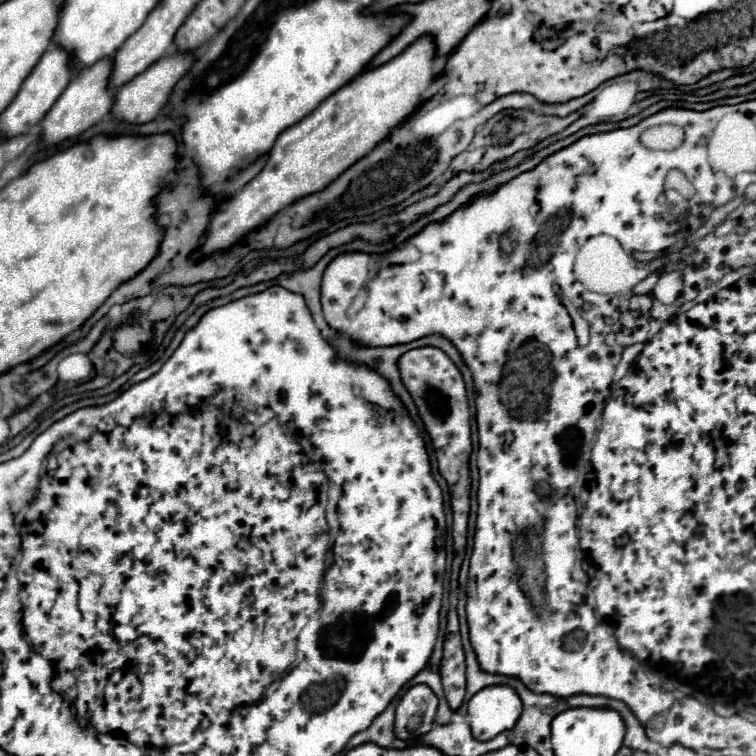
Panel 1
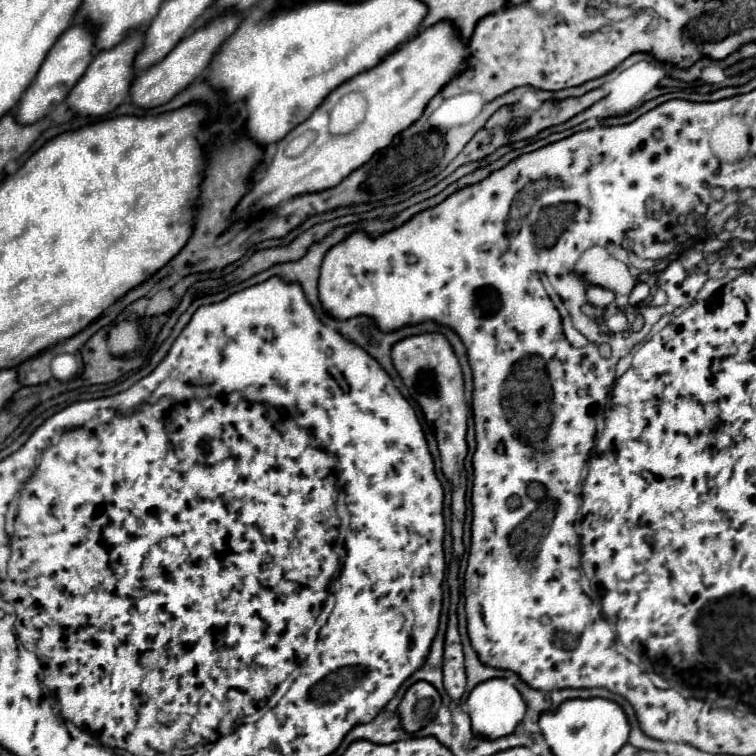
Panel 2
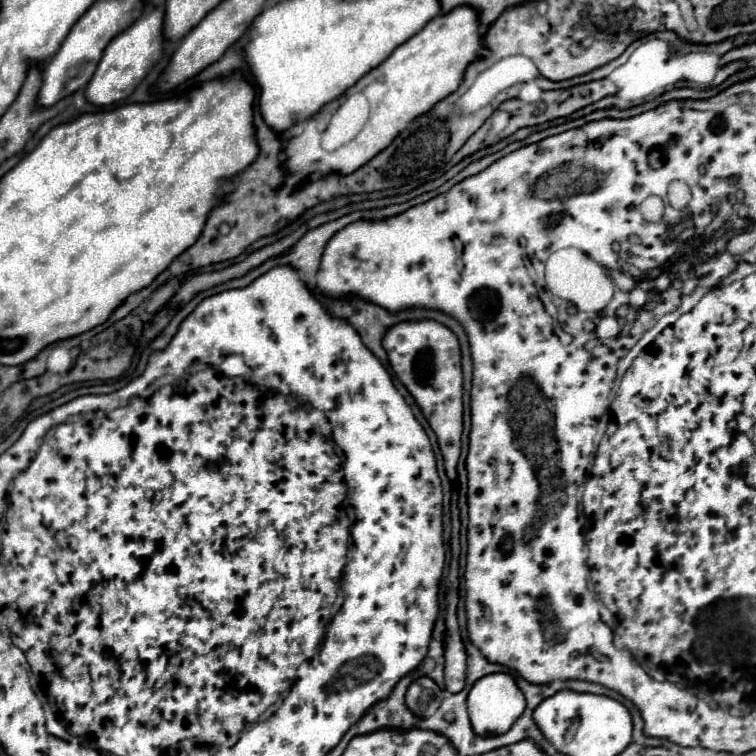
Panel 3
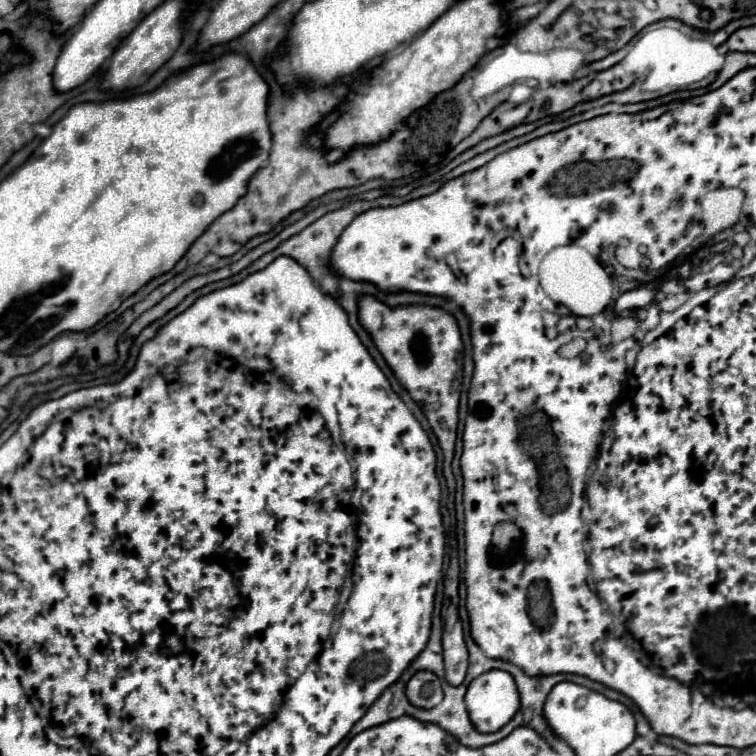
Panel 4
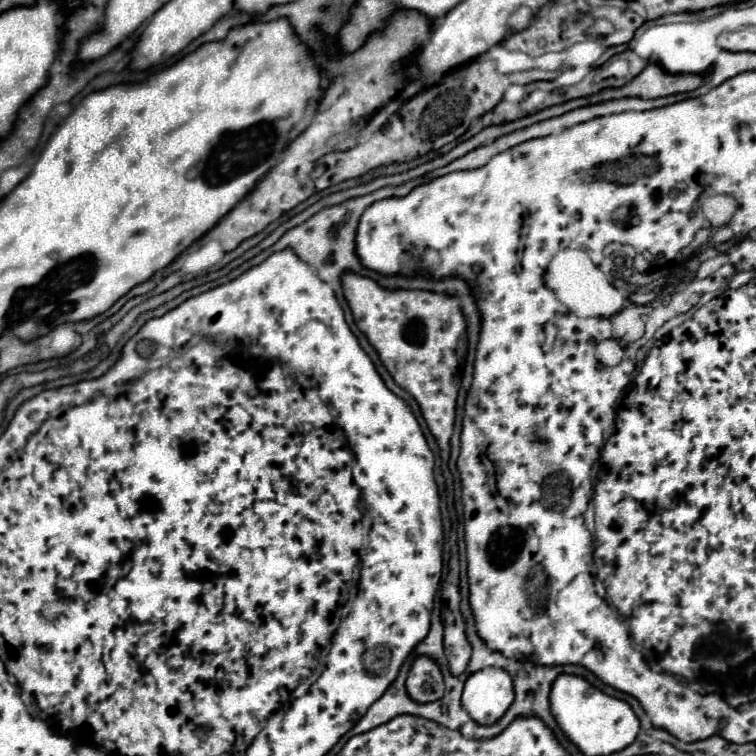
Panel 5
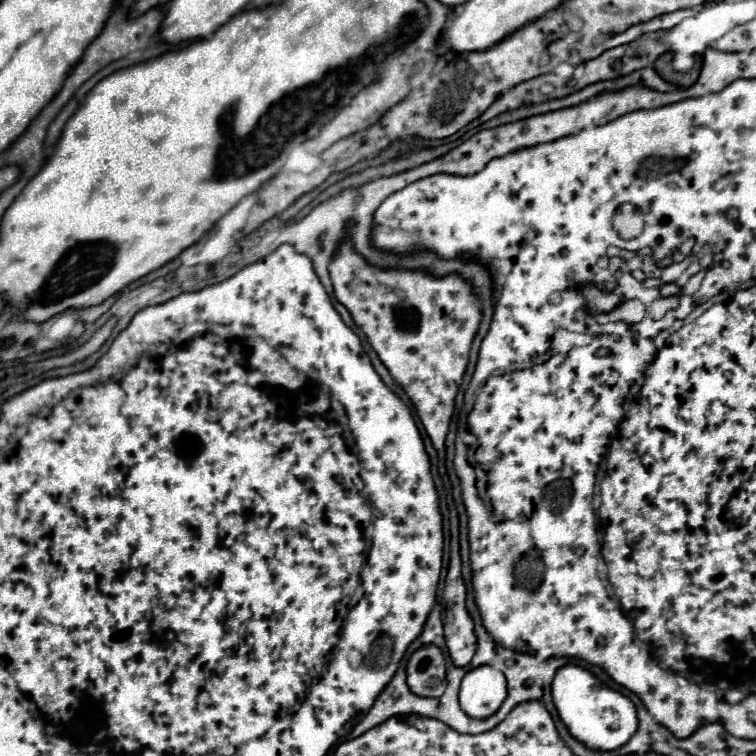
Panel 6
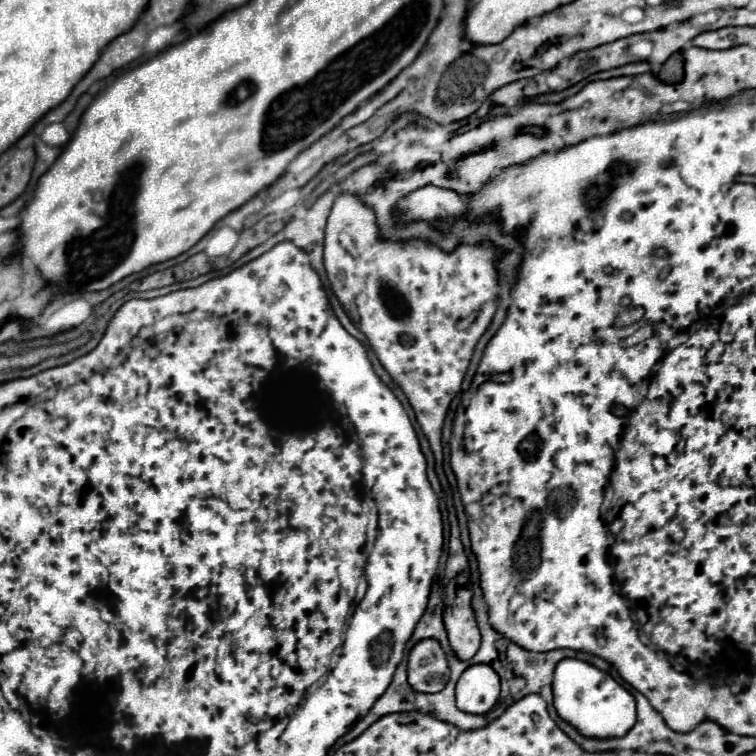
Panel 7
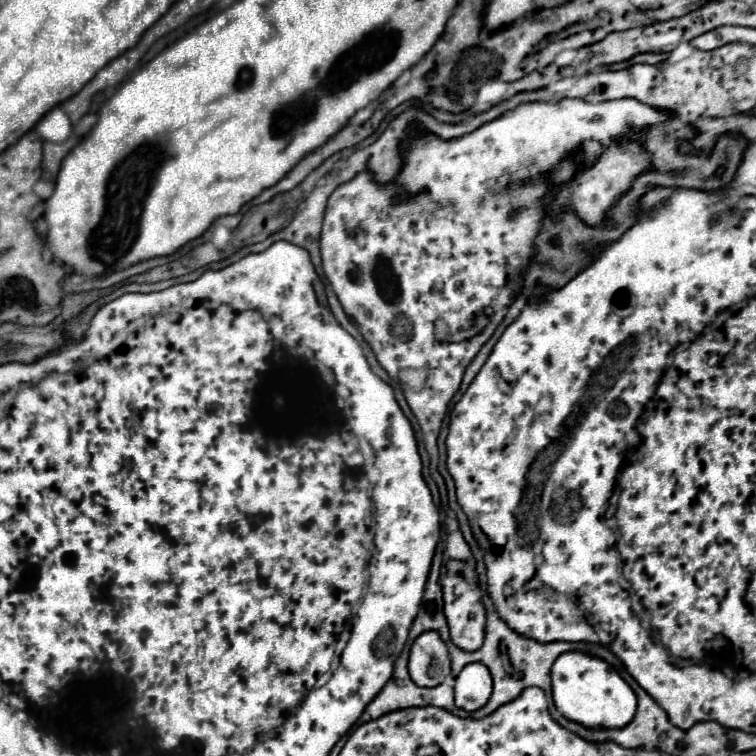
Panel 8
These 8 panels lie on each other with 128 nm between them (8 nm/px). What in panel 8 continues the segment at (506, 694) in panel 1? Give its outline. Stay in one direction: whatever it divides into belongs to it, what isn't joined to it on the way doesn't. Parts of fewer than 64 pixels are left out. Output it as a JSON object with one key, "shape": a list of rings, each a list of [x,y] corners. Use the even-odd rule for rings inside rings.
{"shape":[[[480,662],[466,664],[454,680],[456,706],[466,712],[482,708],[488,702],[490,694],[492,694],[492,676],[488,668]]]}

